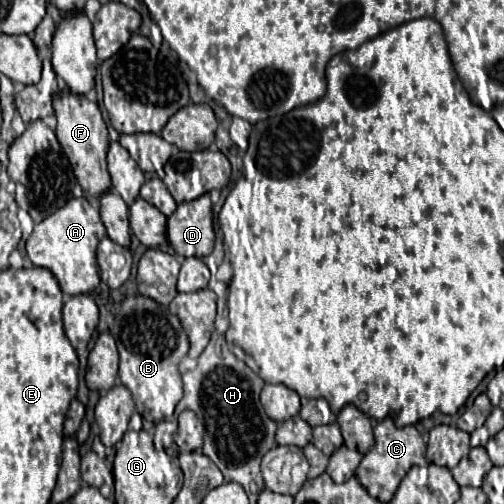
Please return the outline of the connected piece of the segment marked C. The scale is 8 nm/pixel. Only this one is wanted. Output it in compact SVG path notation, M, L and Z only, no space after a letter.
M382 419L374 427L374 437L376 437L376 443L362 457L362 463L356 471L356 479L360 481L360 485L374 499L380 499L382 503L390 503L392 495L396 493L396 487L400 485L400 481L408 473L408 469L412 465L428 465L428 461L426 461L426 443L424 443L422 435L416 431L414 425L398 429L392 419Z

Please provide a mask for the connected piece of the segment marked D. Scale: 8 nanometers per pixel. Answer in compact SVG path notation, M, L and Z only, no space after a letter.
M208 193L180 203L168 217L168 243L182 257L206 257L214 249L212 201Z

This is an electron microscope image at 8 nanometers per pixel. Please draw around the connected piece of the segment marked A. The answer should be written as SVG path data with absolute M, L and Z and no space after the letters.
M80 197L80 199L72 199L56 213L34 225L34 231L26 241L26 253L36 267L46 267L54 273L54 277L60 283L60 289L66 295L70 297L82 295L94 291L100 285L96 247L104 237L106 237L106 229L100 219L100 209L96 201L88 201L86 197Z

